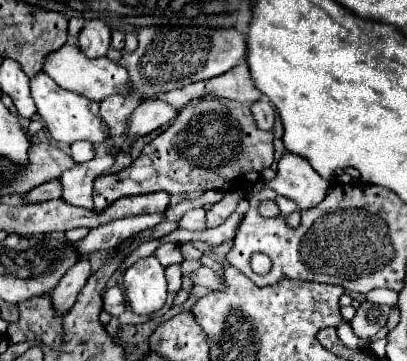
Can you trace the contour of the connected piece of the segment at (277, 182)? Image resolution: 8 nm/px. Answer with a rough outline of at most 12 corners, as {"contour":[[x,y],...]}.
{"contour":[[284,153],[278,175],[257,182],[251,193],[268,187],[312,209],[332,183],[306,159]]}

